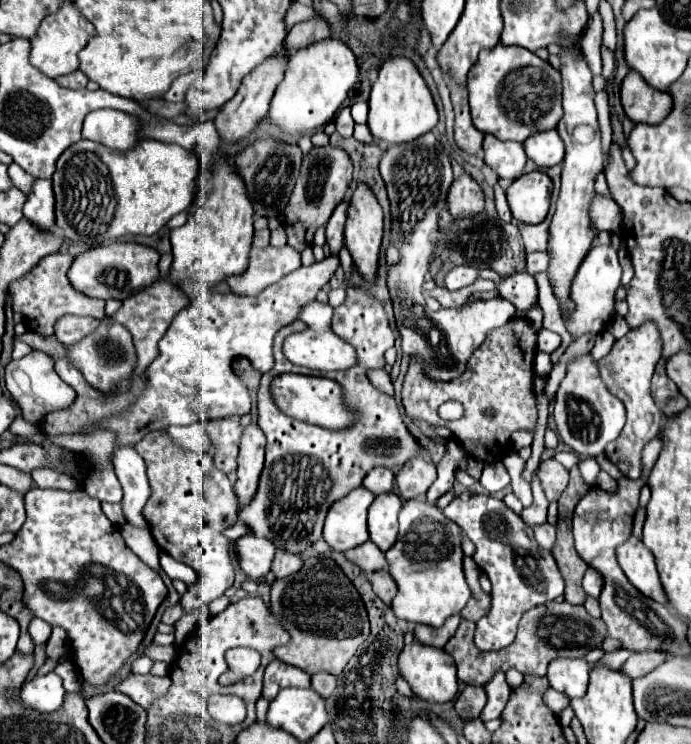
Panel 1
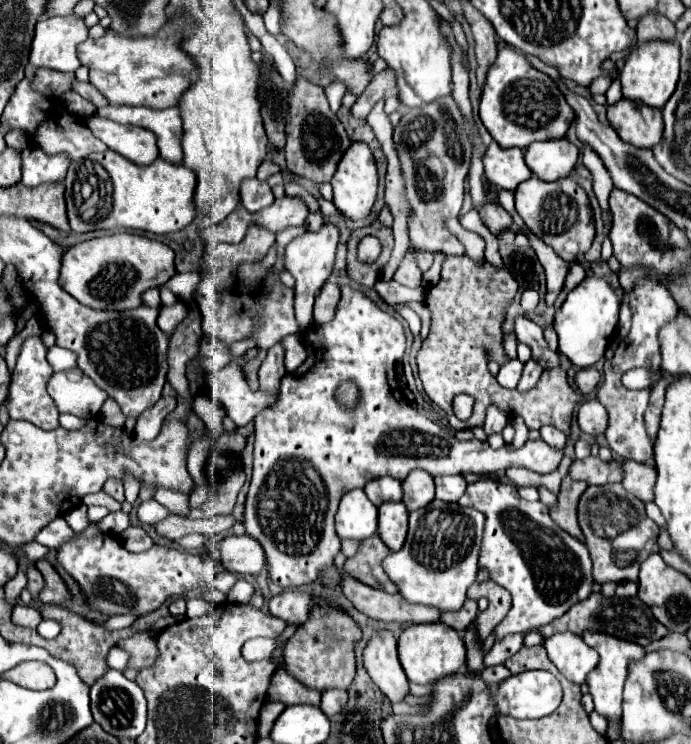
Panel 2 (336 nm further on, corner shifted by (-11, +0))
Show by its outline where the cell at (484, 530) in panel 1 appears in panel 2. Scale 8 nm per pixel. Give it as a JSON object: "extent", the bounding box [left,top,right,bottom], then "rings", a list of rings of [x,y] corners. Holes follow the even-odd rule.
{"extent":[458,476,594,638],"rings":[[[484,476],[478,482],[468,484],[468,490],[458,504],[476,508],[486,516],[478,570],[488,570],[490,580],[512,594],[512,608],[496,626],[496,638],[544,626],[592,594],[594,578],[588,548],[564,532],[550,518],[548,506],[540,500],[528,502],[520,498],[514,484]]]}

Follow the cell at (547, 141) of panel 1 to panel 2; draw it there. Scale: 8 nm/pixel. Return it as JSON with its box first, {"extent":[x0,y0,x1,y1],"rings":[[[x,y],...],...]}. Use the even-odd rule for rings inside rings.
{"extent":[526,138,578,182],"rings":[[[568,138],[546,140],[530,144],[526,150],[526,164],[544,182],[554,182],[558,178],[570,176],[578,162],[578,148],[568,142]]]}

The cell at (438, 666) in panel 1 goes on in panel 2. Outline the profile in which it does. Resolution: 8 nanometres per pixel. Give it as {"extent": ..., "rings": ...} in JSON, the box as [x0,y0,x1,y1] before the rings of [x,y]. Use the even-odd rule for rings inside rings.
{"extent":[398,622,466,684],"rings":[[[442,622],[434,624],[410,624],[398,638],[398,658],[410,682],[432,684],[442,676],[454,674],[466,668],[466,648],[464,640],[456,630]]]}

